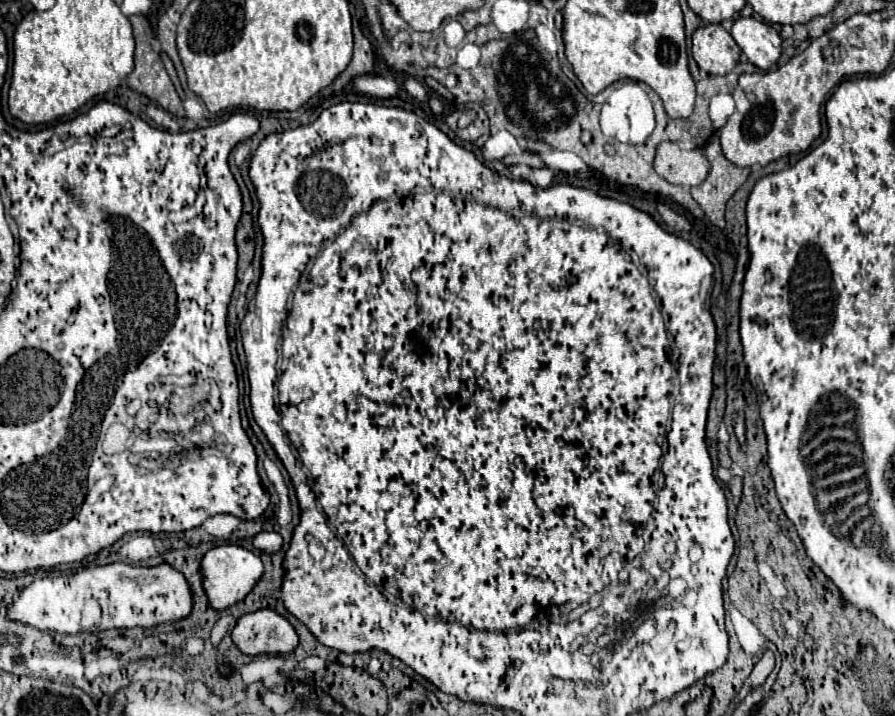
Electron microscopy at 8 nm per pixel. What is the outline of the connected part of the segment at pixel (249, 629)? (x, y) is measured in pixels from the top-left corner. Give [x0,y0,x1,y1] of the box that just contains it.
[231,608,297,656]

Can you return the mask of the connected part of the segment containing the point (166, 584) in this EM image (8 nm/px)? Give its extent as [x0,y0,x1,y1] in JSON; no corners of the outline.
[7,562,193,634]

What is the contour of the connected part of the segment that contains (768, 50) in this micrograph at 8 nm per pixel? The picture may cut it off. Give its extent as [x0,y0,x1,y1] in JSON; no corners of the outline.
[731,16,781,70]

